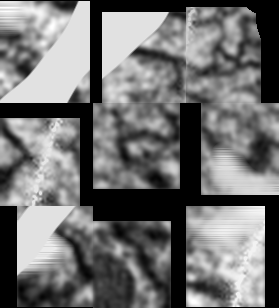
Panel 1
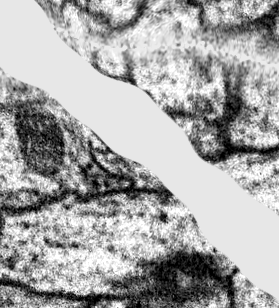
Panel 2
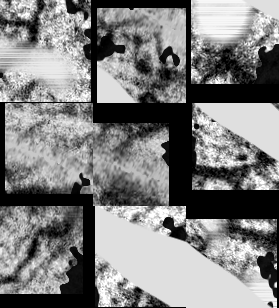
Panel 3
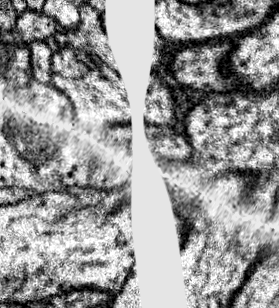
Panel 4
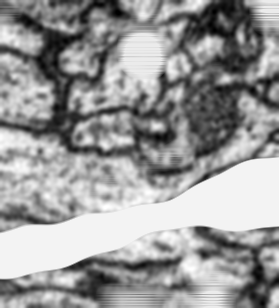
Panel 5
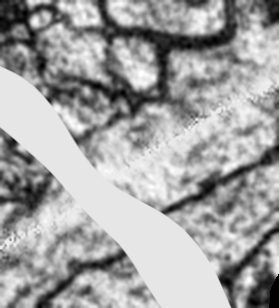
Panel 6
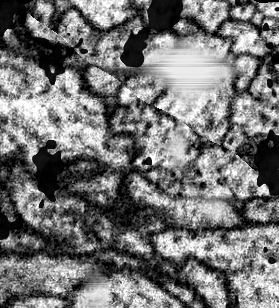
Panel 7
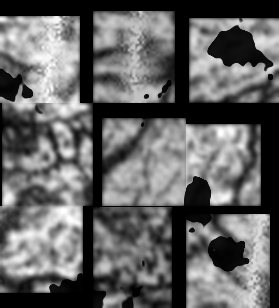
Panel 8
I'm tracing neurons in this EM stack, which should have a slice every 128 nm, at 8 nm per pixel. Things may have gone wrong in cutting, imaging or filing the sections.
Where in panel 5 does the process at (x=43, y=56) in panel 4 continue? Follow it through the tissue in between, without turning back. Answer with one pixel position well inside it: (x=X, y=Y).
(x=175, y=67)

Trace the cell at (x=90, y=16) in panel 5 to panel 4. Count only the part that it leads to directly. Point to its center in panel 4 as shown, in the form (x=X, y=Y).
(x=92, y=38)

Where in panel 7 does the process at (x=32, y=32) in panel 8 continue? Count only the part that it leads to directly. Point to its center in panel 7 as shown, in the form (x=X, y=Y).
(x=158, y=138)

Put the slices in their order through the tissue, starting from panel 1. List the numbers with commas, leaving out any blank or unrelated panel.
1, 3, 6, 7, 8, 4, 2, 5

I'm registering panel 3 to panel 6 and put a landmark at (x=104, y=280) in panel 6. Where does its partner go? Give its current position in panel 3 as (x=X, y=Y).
(x=247, y=39)

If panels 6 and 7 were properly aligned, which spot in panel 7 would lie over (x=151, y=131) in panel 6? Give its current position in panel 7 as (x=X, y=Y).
(x=95, y=127)

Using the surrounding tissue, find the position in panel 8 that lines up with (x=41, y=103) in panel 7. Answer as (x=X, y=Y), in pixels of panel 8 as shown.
(x=28, y=254)

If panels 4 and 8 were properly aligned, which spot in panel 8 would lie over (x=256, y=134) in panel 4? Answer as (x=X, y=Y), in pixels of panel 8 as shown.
(x=233, y=131)

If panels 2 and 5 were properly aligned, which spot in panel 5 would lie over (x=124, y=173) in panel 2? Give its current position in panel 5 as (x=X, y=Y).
(x=145, y=126)

